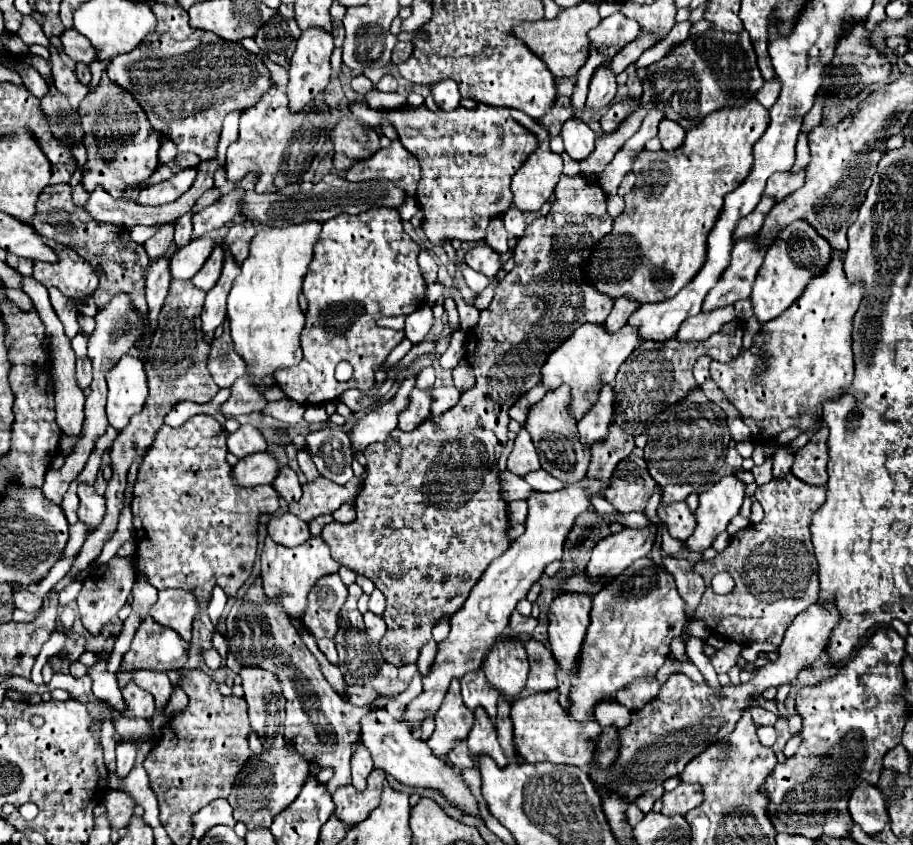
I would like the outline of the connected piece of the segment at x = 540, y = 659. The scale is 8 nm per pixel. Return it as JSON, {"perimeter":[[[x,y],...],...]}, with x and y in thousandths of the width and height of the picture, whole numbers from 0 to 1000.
{"perimeter":[[[579,757],[575,762],[577,776],[579,776],[579,802],[575,814],[568,819],[566,826],[575,826],[582,821],[590,821],[590,819],[604,819],[610,814],[610,802],[608,802],[608,793],[610,793],[610,783],[604,774],[604,769],[599,769],[593,760],[588,757]]]}

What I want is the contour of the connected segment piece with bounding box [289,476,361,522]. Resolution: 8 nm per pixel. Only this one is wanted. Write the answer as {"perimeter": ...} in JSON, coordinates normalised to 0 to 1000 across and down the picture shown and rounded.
{"perimeter":[[[352,563],[345,570],[338,570],[332,575],[330,592],[318,595],[317,604],[319,604],[319,608],[327,611],[330,615],[341,618],[347,611],[365,608],[376,594],[389,592],[393,578],[395,575],[389,568],[378,575],[369,575]]]}

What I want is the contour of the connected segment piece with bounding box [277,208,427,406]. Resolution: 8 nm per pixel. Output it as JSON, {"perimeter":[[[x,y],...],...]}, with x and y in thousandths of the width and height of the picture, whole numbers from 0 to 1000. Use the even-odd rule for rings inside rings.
{"perimeter":[[[411,246],[400,253],[371,253],[354,265],[343,293],[343,308],[332,331],[336,353],[334,388],[330,393],[332,426],[325,436],[303,440],[306,459],[332,480],[356,478],[378,462],[406,462],[411,436],[439,407],[444,393],[413,383],[419,374],[446,374],[465,360],[465,331],[457,312],[459,289],[444,277],[437,251]],[[380,426],[387,433],[382,452],[367,450],[367,433]]]}

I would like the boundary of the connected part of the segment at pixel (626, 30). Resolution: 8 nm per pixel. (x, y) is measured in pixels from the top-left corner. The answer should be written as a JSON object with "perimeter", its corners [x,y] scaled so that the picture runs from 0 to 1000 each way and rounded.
{"perimeter":[[[680,14],[660,21],[654,33],[645,36],[645,54],[647,54],[645,69],[632,85],[632,102],[625,114],[625,130],[630,135],[636,133],[641,125],[645,95],[650,92],[652,83],[671,71],[671,66],[698,43],[700,43],[698,28],[693,28],[693,24],[689,21],[682,21]]]}

